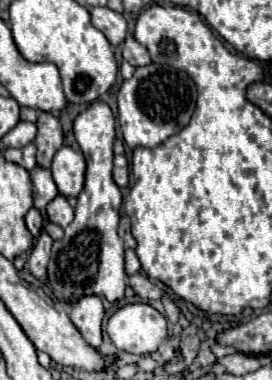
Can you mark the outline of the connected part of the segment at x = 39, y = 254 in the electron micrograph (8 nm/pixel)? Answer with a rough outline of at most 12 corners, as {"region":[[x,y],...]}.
{"region":[[43,232],[27,258],[29,272],[47,282],[53,240]]}

